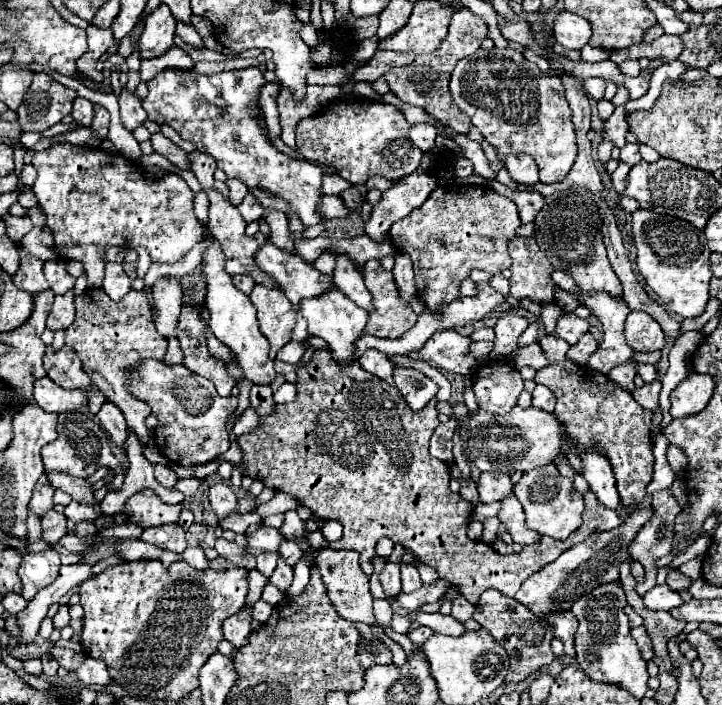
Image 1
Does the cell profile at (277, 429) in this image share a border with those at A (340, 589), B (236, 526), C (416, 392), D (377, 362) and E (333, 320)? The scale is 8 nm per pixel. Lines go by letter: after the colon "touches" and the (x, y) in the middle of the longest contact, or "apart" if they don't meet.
A: touches (358, 557)
B: apart
C: touches (407, 403)
D: touches (373, 374)
E: touches (337, 362)

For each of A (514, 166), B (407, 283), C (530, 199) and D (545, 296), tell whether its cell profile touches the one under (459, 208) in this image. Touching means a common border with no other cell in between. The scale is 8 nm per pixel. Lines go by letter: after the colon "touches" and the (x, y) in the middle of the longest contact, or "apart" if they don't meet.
A: apart
B: touches (412, 268)
C: touches (509, 199)
D: touches (508, 251)

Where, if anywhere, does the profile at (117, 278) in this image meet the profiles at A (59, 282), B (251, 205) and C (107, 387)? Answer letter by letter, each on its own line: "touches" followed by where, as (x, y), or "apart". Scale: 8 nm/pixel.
A: apart
B: apart
C: touches (114, 299)

